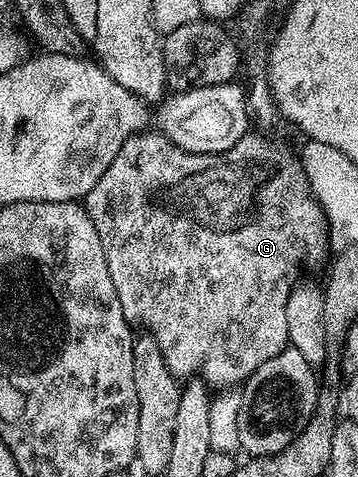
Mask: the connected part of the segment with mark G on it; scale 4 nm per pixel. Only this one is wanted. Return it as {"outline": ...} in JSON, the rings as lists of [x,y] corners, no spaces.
{"outline":[[[150,133],[129,136],[122,148],[118,148],[118,156],[110,160],[110,168],[106,168],[102,176],[98,176],[98,184],[94,184],[94,188],[90,188],[88,195],[82,199],[82,205],[90,220],[94,220],[98,240],[102,240],[102,252],[110,268],[110,280],[114,280],[114,292],[118,292],[118,304],[122,304],[126,320],[137,327],[144,326],[140,328],[151,334],[160,345],[160,351],[172,375],[177,380],[187,380],[199,375],[212,388],[237,387],[247,382],[257,368],[270,360],[270,356],[278,356],[278,352],[282,352],[289,345],[286,332],[286,300],[290,300],[290,292],[301,277],[300,269],[304,262],[320,262],[324,253],[329,253],[327,216],[308,185],[301,159],[295,153],[292,155],[286,147],[279,146],[260,134],[245,133],[228,151],[206,155],[184,151],[164,133]]]}

